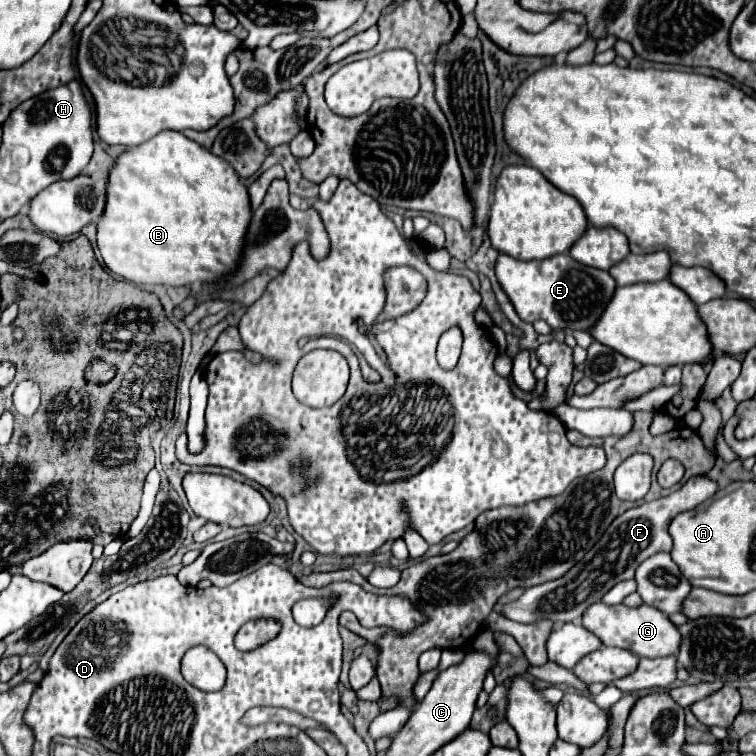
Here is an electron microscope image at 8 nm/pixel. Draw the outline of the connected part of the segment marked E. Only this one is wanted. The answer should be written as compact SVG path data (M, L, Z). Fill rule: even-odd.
M500 254L496 258L496 278L514 308L528 308L530 312L538 308L538 320L544 320L552 330L590 330L616 290L616 282L608 272L584 266L568 254L530 262Z

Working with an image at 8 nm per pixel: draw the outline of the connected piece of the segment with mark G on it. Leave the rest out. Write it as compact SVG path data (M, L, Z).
M596 602L588 606L582 614L582 626L594 632L604 646L624 648L640 658L664 658L672 656L680 648L680 632L676 630L676 626L660 610L646 604L638 608L628 608L624 604L608 606L604 602Z

